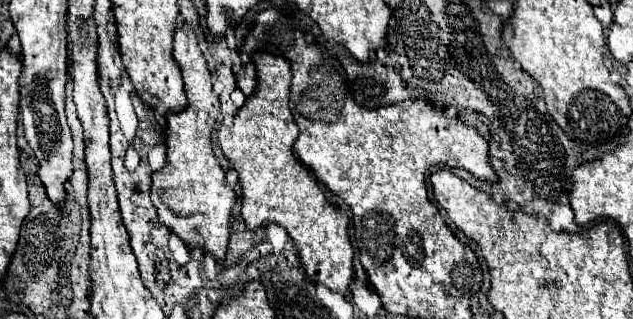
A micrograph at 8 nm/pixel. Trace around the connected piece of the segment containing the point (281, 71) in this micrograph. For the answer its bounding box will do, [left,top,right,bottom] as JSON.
[218,52,354,296]

